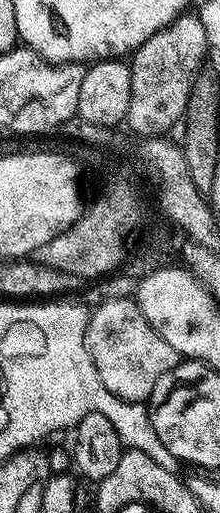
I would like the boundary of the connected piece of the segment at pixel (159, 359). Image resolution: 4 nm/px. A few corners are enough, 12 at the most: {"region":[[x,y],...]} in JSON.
{"region":[[136,302],[92,308],[91,361],[111,393],[148,400],[179,356]]}

